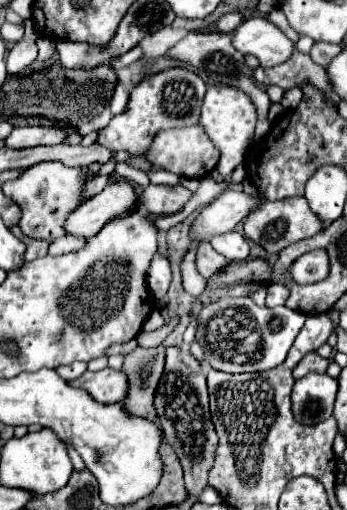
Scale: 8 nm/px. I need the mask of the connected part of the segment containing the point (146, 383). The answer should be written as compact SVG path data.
M137 345L131 353L125 355L125 361L121 367L121 371L127 375L127 383L129 383L127 395L123 399L123 409L127 409L127 413L131 413L135 417L145 417L149 421L155 421L157 425L159 425L159 421L157 421L157 411L153 409L153 397L157 393L163 365L165 365L165 347L163 345L159 345L155 349L145 349L145 347Z

